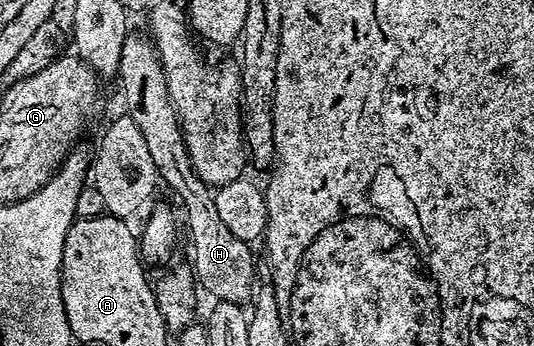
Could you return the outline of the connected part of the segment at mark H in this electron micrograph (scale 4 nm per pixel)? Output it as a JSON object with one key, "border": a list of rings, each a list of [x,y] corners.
{"border":[[[130,32],[123,40],[123,52],[119,56],[119,68],[115,75],[116,81],[121,81],[121,90],[125,93],[125,106],[127,117],[135,120],[139,124],[139,132],[143,132],[143,140],[147,140],[147,149],[151,152],[151,160],[155,160],[157,177],[162,183],[165,182],[181,197],[181,202],[185,205],[185,218],[183,220],[189,224],[189,238],[193,241],[193,259],[191,265],[195,271],[195,277],[200,289],[209,294],[214,294],[214,299],[223,302],[235,302],[245,304],[254,297],[255,285],[253,286],[253,254],[250,243],[239,240],[239,236],[234,236],[219,216],[219,211],[215,208],[213,199],[214,191],[209,183],[205,182],[193,171],[193,165],[189,159],[189,153],[185,147],[185,136],[181,132],[181,123],[177,120],[177,109],[173,106],[173,101],[169,98],[169,81],[165,75],[165,69],[161,63],[161,57],[157,51],[157,45],[153,42],[148,33],[136,34]]]}

